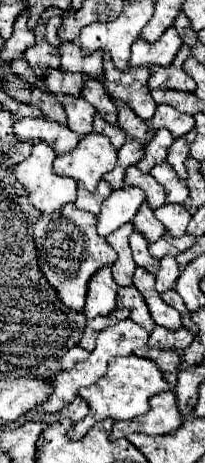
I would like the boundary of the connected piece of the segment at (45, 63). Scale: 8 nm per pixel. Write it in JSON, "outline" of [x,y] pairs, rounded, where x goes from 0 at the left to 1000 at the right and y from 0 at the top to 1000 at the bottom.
{"outline":[[[190,54],[171,63],[171,76],[180,76],[180,93],[161,102],[141,102],[112,114],[112,123],[122,123],[122,132],[141,136],[141,145],[161,149],[161,158],[180,166],[229,166],[239,149],[278,149],[288,145],[288,106],[220,89],[210,54]]]}

